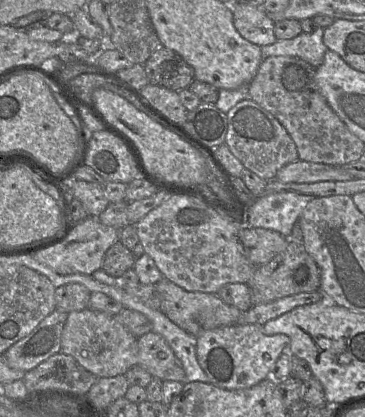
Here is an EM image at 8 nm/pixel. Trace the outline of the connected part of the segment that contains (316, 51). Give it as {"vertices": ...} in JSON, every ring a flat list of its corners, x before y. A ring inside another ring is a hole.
{"vertices":[[317,27,313,33,302,32,288,40,277,40,274,44,260,46,262,59,270,56,298,57,314,68,323,63,328,48,323,42,324,29]]}

